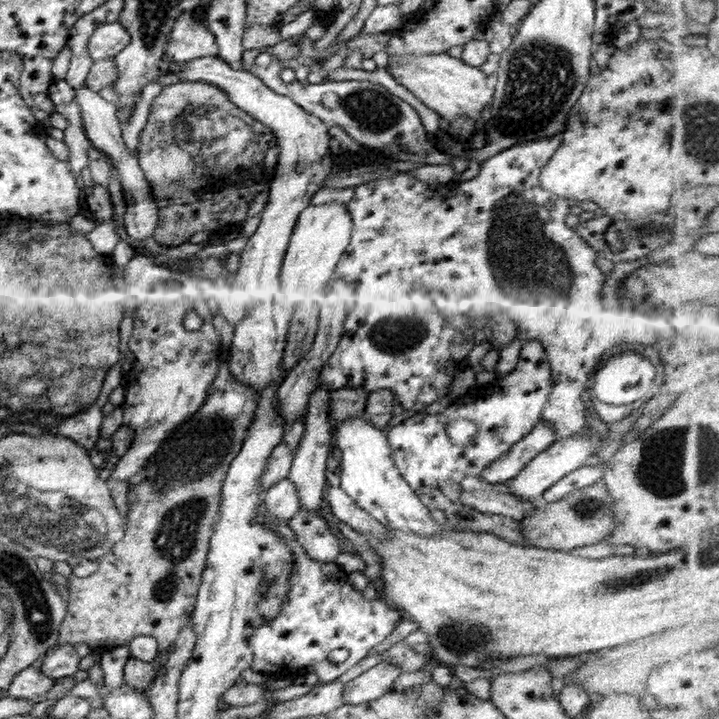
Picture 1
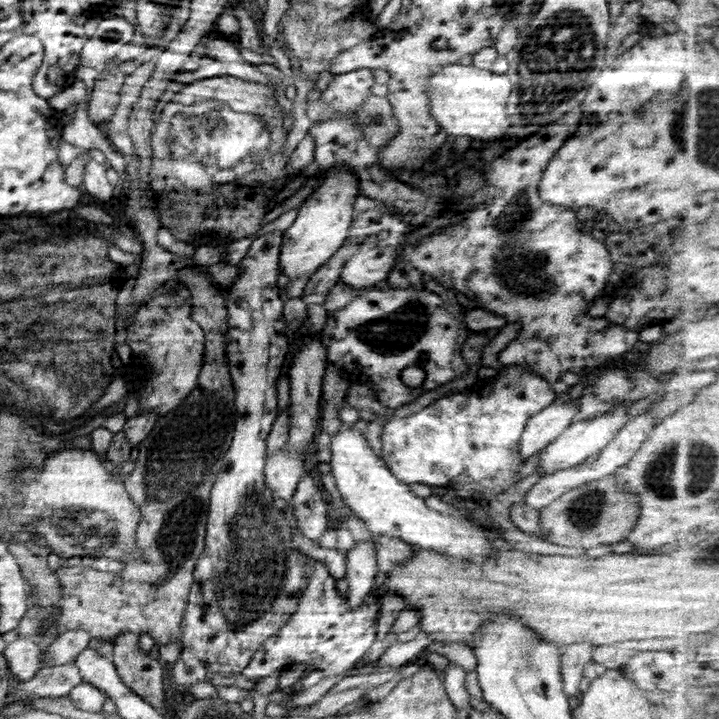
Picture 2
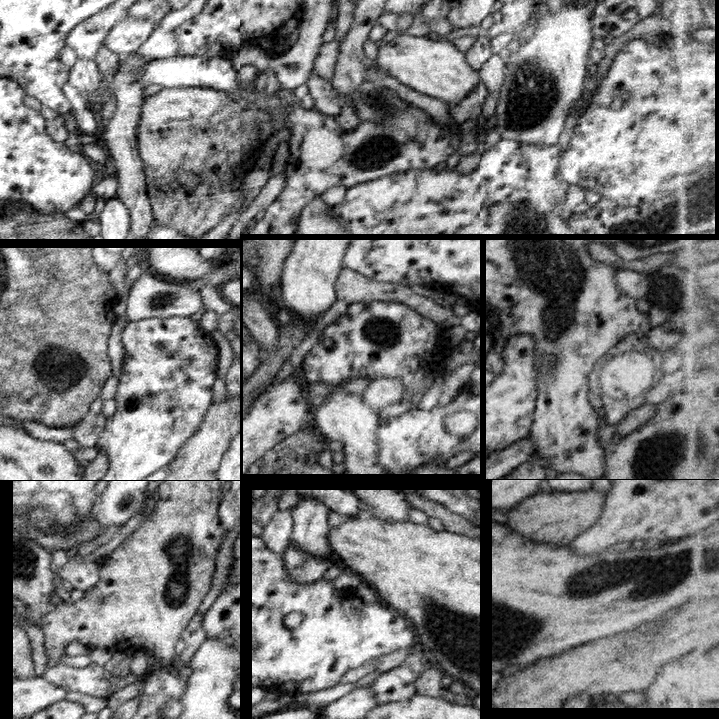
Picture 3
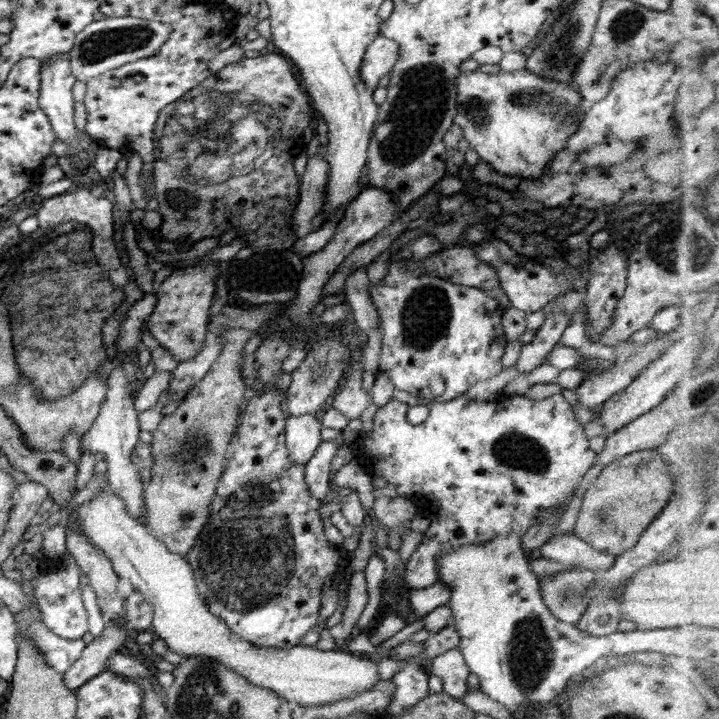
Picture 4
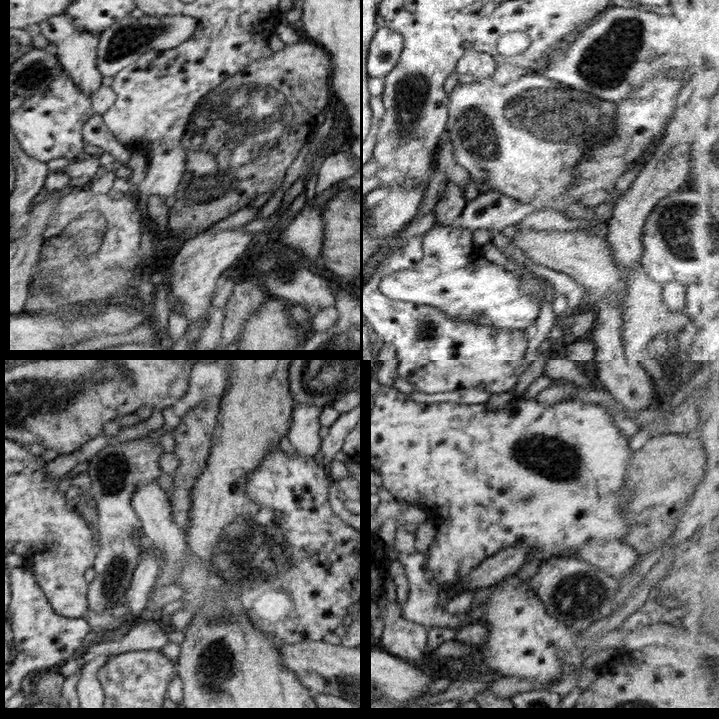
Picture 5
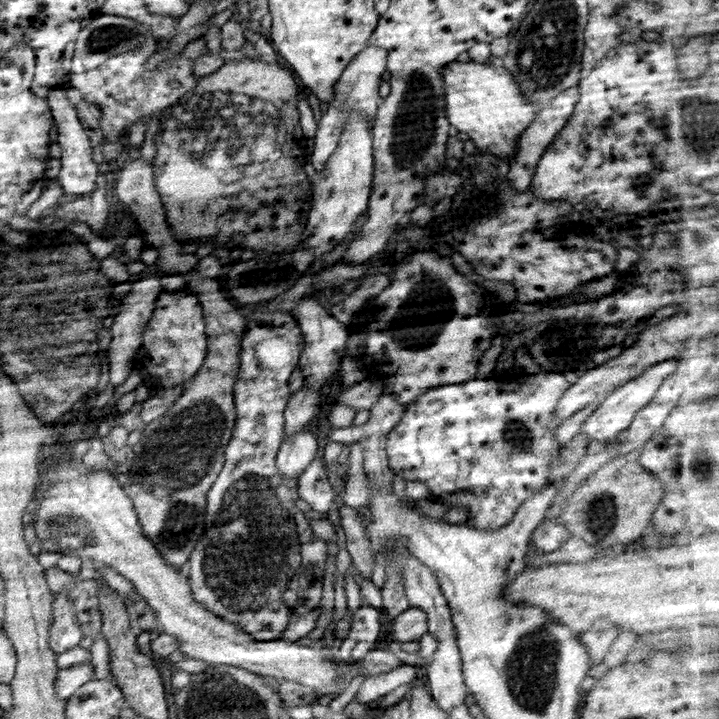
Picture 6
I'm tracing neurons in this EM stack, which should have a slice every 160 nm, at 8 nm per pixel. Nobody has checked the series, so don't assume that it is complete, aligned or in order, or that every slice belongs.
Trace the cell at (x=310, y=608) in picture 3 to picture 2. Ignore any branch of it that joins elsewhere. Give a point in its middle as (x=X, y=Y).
(x=323, y=633)

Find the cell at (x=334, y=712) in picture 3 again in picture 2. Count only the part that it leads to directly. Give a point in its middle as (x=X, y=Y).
(x=400, y=654)

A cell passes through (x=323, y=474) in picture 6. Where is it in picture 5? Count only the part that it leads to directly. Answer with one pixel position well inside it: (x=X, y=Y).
(x=337, y=433)

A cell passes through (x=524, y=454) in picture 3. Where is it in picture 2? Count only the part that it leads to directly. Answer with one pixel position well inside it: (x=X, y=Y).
(x=547, y=425)

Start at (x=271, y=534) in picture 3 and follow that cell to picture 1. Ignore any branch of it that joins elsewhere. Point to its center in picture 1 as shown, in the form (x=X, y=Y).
(x=283, y=501)

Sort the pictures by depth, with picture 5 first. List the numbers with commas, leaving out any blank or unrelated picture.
5, 4, 6, 2, 1, 3

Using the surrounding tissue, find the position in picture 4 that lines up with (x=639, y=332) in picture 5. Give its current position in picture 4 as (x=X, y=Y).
(x=619, y=340)

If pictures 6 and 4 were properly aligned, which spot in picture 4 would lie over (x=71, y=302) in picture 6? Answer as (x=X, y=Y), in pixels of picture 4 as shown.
(x=76, y=294)

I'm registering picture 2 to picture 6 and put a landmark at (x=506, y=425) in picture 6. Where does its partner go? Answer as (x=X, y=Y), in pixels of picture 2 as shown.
(x=497, y=435)

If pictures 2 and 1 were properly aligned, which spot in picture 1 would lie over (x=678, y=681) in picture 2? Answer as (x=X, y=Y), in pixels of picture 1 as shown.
(x=690, y=680)

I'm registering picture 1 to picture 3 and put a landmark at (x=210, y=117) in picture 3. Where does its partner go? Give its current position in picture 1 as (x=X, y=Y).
(x=203, y=118)

